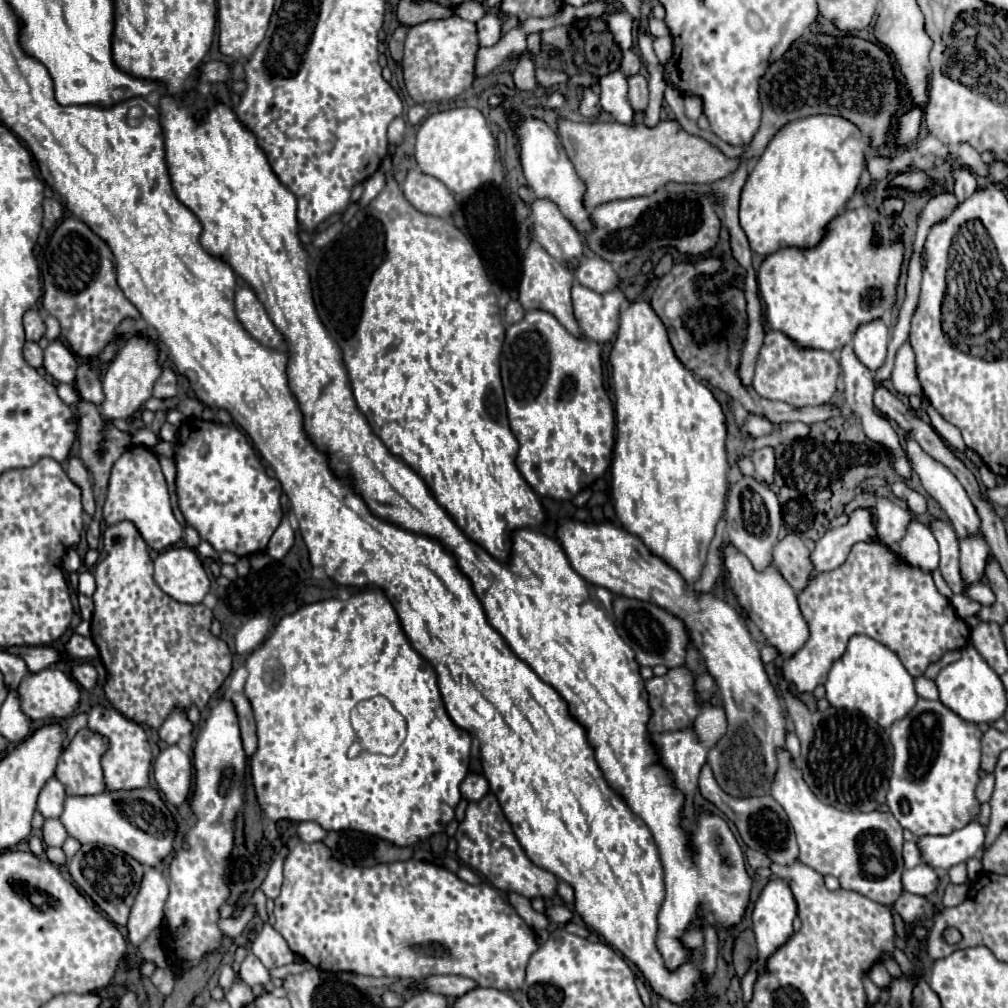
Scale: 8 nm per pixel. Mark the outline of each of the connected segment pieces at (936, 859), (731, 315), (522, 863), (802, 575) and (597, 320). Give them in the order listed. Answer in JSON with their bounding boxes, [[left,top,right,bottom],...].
[[918,821,986,869],[652,259,840,423],[456,791,556,899],[774,535,812,593],[572,281,624,343]]

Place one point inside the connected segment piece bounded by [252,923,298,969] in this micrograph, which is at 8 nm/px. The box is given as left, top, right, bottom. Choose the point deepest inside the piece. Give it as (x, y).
(269, 946)

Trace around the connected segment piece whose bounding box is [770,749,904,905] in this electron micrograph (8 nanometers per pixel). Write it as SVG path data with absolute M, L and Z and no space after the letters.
M786 749L778 751L778 773L776 781L772 783L770 793L788 813L788 819L796 831L798 847L800 847L800 861L820 875L834 875L842 889L850 889L870 897L882 905L894 905L896 899L902 895L902 873L904 873L904 859L902 859L902 827L892 817L892 813L870 811L870 813L852 813L840 811L826 803L822 803L810 787L804 783L798 767L792 763L790 753Z

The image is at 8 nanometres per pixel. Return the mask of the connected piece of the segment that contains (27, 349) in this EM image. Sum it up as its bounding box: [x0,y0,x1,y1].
[24,341,42,369]

